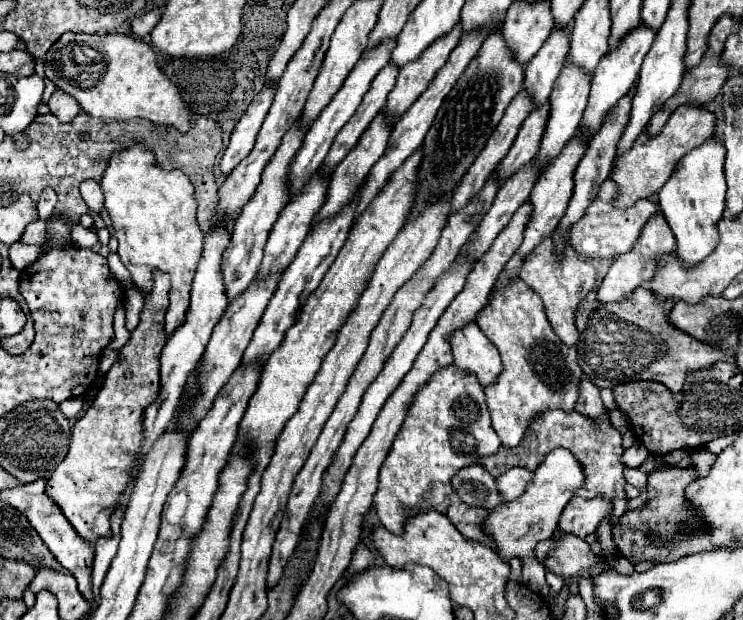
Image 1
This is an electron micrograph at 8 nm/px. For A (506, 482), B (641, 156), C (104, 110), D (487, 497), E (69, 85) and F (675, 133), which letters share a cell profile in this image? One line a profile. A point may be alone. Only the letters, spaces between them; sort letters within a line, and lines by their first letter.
A
B F
C E
D

